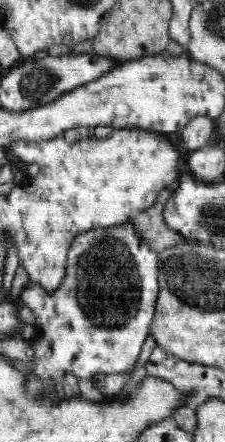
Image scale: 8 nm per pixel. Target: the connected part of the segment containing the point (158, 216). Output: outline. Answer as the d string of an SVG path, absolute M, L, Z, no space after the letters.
M161 192L161 196L156 198L152 207L146 208L135 218L129 219L135 225L137 235L141 235L151 245L151 249L157 251L158 254L173 245L185 242L182 234L165 224L163 206L167 198L169 198L169 192Z

